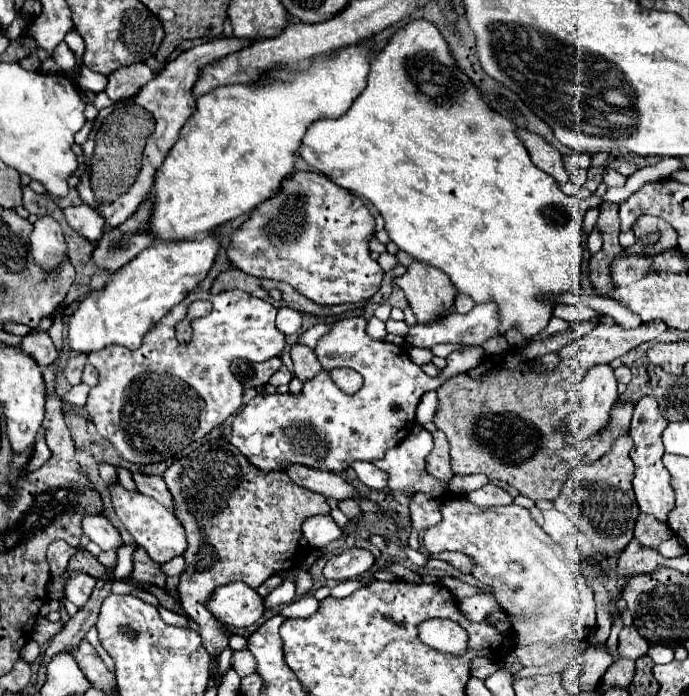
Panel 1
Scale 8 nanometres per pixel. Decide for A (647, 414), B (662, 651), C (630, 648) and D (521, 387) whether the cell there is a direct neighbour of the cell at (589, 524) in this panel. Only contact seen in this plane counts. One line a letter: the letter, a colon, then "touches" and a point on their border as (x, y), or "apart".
A: touches (633, 471)
B: apart
C: apart
D: touches (588, 463)

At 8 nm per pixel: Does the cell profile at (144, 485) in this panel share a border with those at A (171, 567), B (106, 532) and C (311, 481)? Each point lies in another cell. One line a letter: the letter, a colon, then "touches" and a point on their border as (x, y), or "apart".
A: apart
B: apart
C: apart

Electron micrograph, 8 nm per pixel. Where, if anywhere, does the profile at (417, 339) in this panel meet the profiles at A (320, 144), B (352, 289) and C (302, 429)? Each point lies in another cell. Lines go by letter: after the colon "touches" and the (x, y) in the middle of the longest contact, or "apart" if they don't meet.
A: touches (497, 312)
B: apart
C: touches (471, 345)

